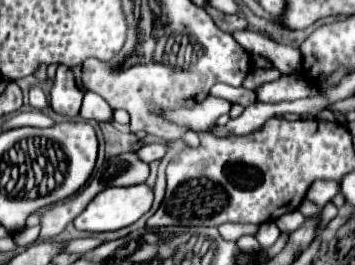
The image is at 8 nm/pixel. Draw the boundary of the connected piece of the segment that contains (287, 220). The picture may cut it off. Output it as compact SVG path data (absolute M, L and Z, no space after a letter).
M296 210L296 212L290 212L290 214L286 214L284 218L278 218L278 220L276 220L278 228L280 228L282 232L288 232L288 234L296 232L298 228L302 228L304 222L306 222L306 220L304 220L304 216L302 216L298 210Z

